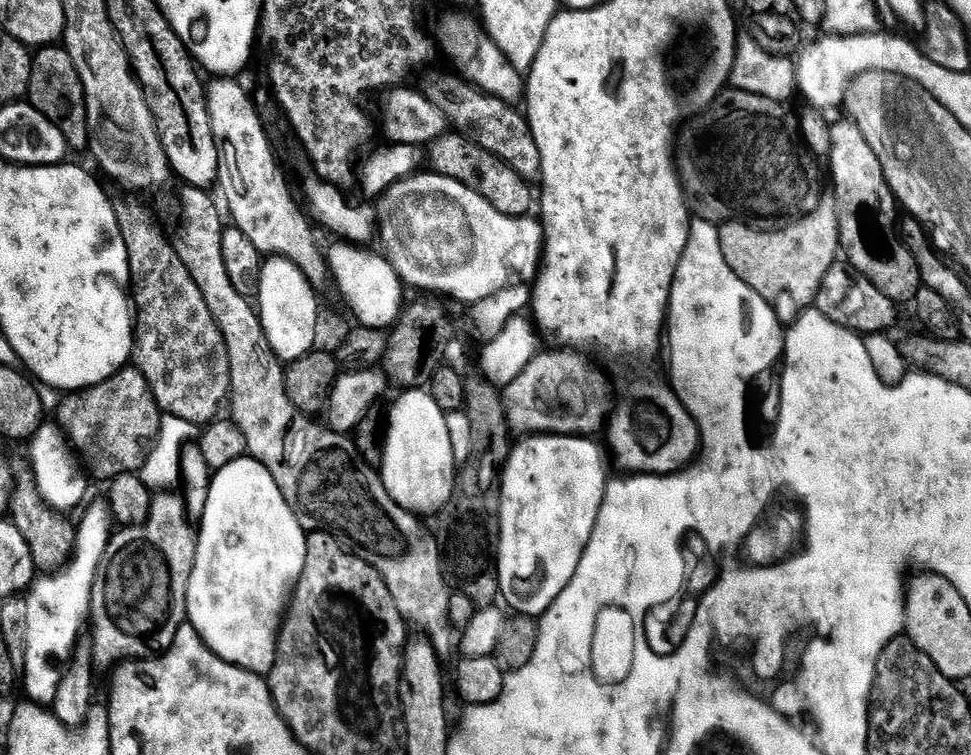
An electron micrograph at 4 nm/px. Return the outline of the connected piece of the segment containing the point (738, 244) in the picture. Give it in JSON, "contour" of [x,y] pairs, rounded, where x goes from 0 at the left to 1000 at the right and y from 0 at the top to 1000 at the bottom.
{"contour":[[[853,270],[842,272],[833,286],[825,285],[808,295],[812,298],[800,307],[782,307],[779,303],[782,301],[766,294],[740,298],[742,335],[748,352],[798,411],[804,426],[819,425],[825,413],[833,412],[839,404],[847,368],[851,368],[853,359],[863,348],[861,338],[867,334],[867,291],[861,287],[862,277]]]}

